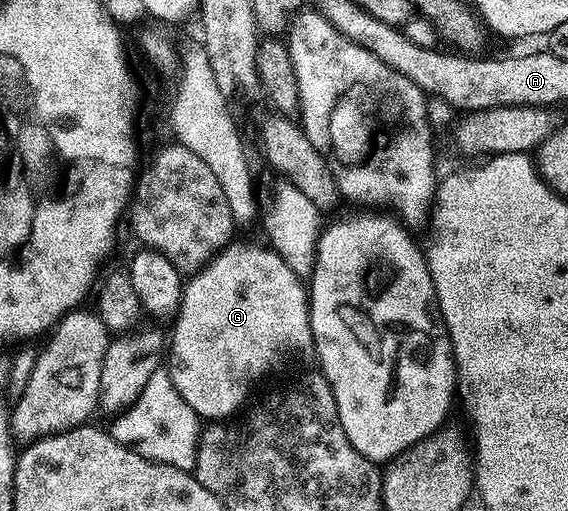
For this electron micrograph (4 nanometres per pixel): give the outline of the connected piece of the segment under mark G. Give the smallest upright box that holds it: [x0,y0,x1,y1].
[166,241,312,420]

